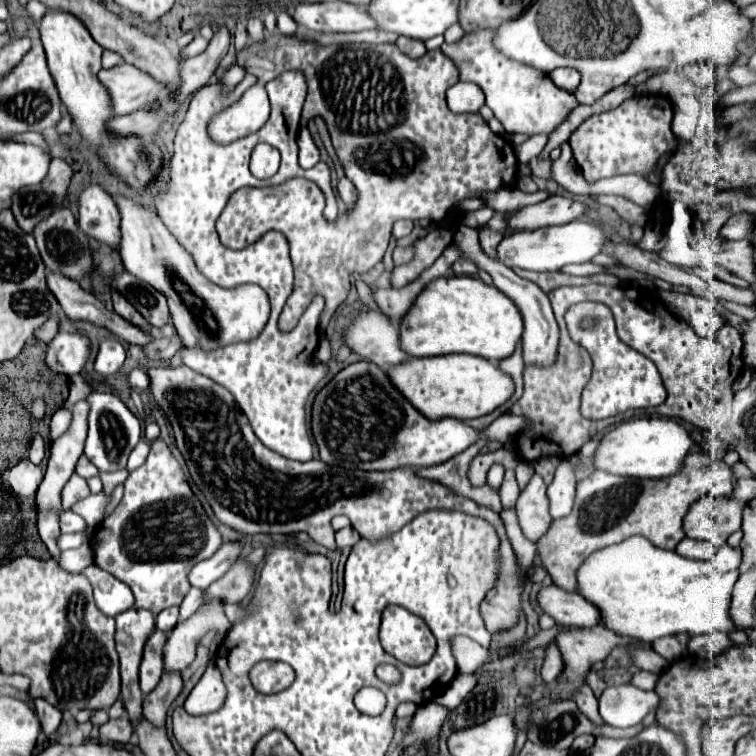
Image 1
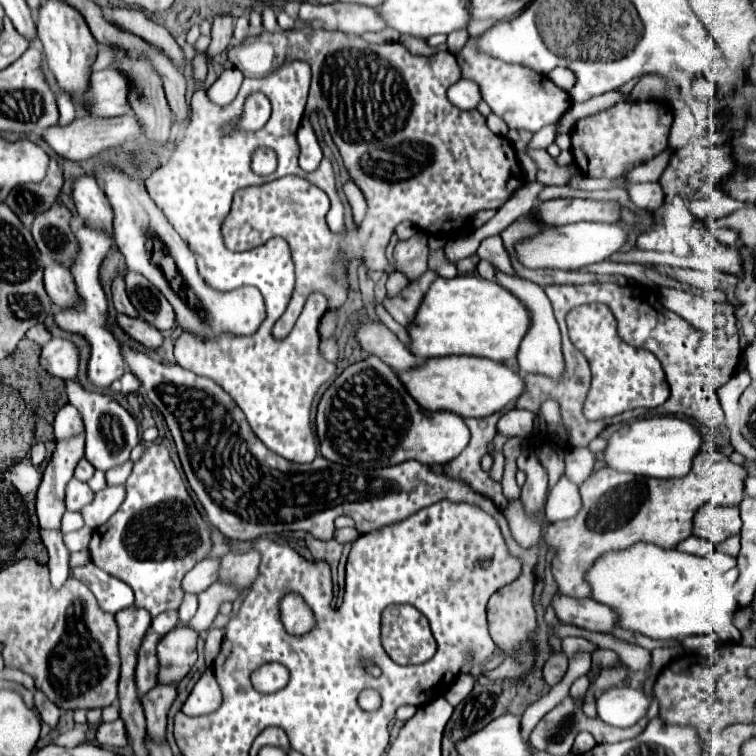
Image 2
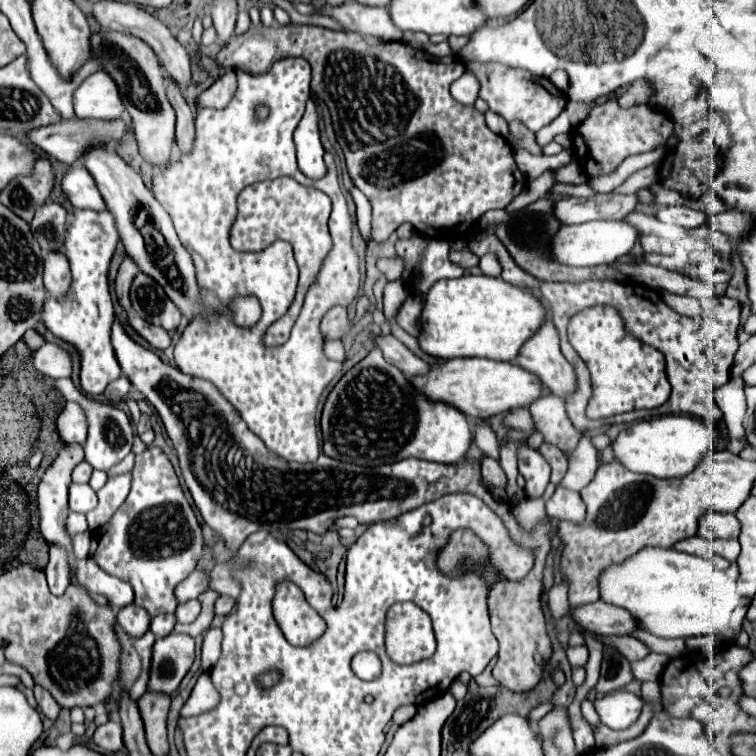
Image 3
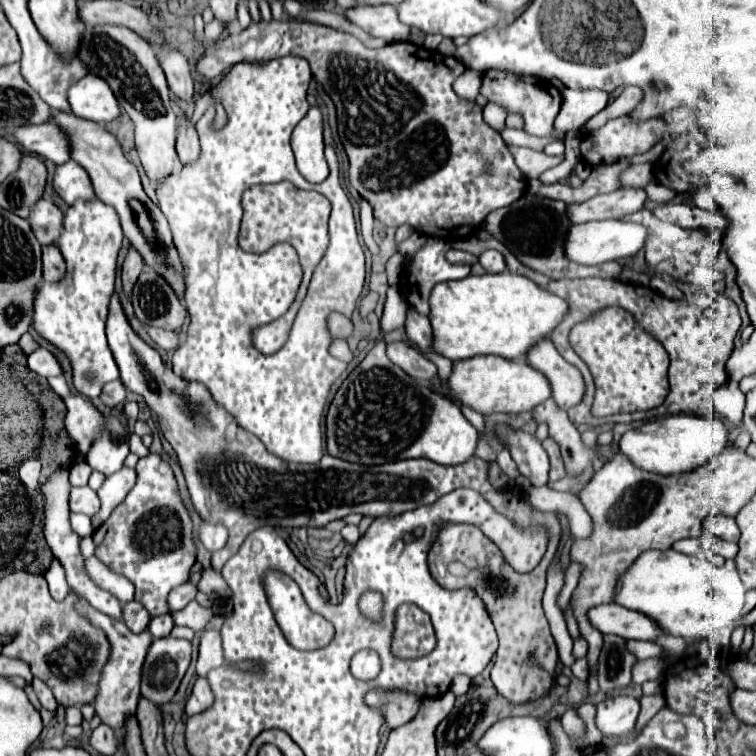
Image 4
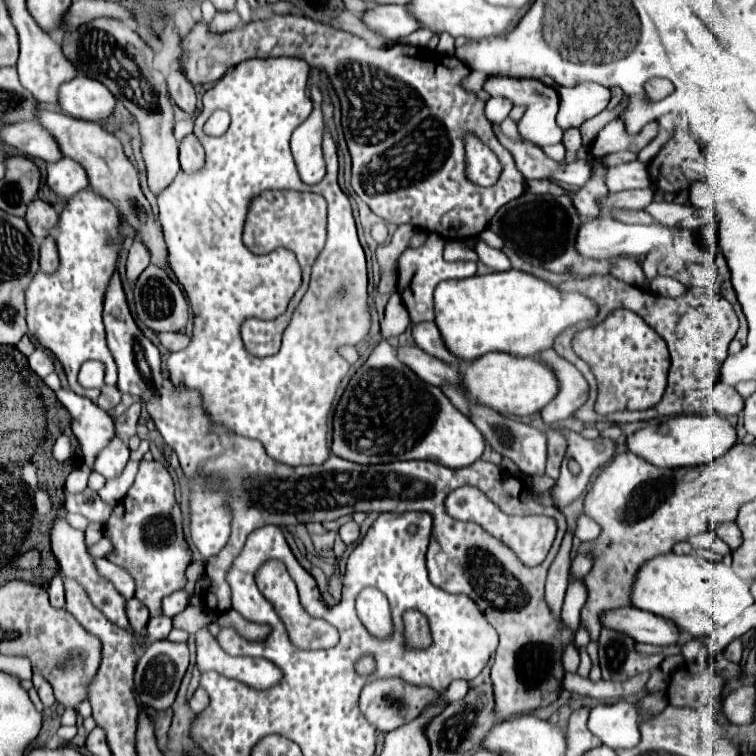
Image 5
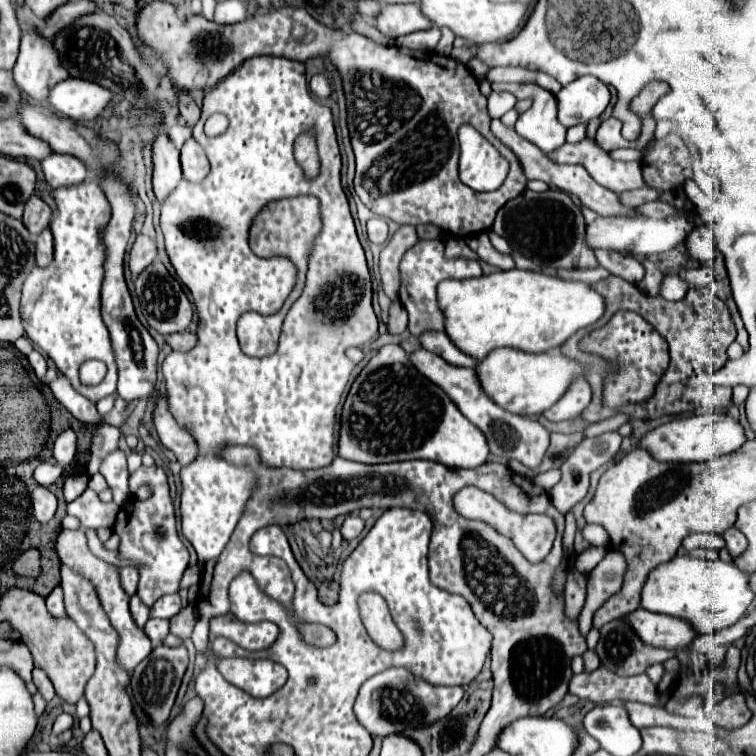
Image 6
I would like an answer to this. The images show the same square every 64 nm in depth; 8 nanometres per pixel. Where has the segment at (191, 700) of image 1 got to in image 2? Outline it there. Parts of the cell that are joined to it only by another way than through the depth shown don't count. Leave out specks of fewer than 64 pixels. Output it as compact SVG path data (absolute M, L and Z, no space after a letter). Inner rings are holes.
M208 668L202 674L202 678L196 682L194 690L190 692L190 696L188 696L188 700L184 704L186 706L182 708L182 712L190 714L190 716L214 712L222 704L222 692L220 692L220 686L218 686L218 682L214 678L212 668ZM202 704L204 704L204 708L202 708Z

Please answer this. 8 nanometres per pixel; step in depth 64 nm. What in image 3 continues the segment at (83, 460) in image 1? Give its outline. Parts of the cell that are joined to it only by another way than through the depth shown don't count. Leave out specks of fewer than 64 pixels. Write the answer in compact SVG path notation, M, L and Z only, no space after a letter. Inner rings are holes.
M80 462L72 472L72 482L84 484L84 482L90 480L90 474L92 474L92 466L88 462Z

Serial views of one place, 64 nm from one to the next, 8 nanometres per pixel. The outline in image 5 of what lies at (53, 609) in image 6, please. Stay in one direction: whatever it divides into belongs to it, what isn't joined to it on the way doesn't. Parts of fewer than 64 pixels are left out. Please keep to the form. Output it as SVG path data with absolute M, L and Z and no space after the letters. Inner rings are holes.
M54 576L54 580L50 582L50 588L48 588L48 596L50 596L50 602L56 610L64 608L64 584L62 584L62 576Z

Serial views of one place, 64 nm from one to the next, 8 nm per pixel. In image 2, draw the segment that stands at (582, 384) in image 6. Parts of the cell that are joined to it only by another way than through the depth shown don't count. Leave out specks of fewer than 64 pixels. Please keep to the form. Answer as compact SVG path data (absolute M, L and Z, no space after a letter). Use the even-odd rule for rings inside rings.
M496 272L496 280L508 288L512 294L516 294L526 306L528 310L532 312L532 330L528 330L528 334L524 336L522 344L520 344L520 350L518 350L518 356L516 356L516 364L520 368L520 372L528 372L528 374L542 374L542 376L548 376L548 378L562 378L564 370L566 370L566 364L564 364L564 356L562 356L562 350L560 350L560 330L558 330L558 324L554 320L554 314L552 314L552 306L550 306L550 300L546 298L544 290L530 282L530 280L520 280L520 278L514 278L514 276L506 276L502 272Z

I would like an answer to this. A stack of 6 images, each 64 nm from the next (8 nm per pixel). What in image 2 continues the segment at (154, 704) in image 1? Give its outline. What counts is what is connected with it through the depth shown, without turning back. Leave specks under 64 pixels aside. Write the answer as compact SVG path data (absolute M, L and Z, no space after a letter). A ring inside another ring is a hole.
M156 686L140 698L146 714L148 736L154 744L166 742L166 712L170 710L174 698L176 698L176 686Z

